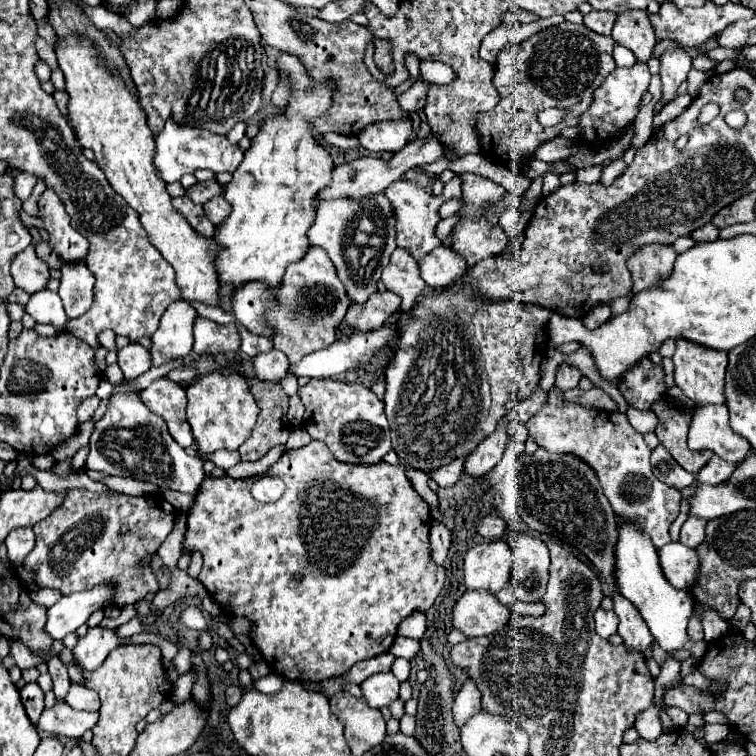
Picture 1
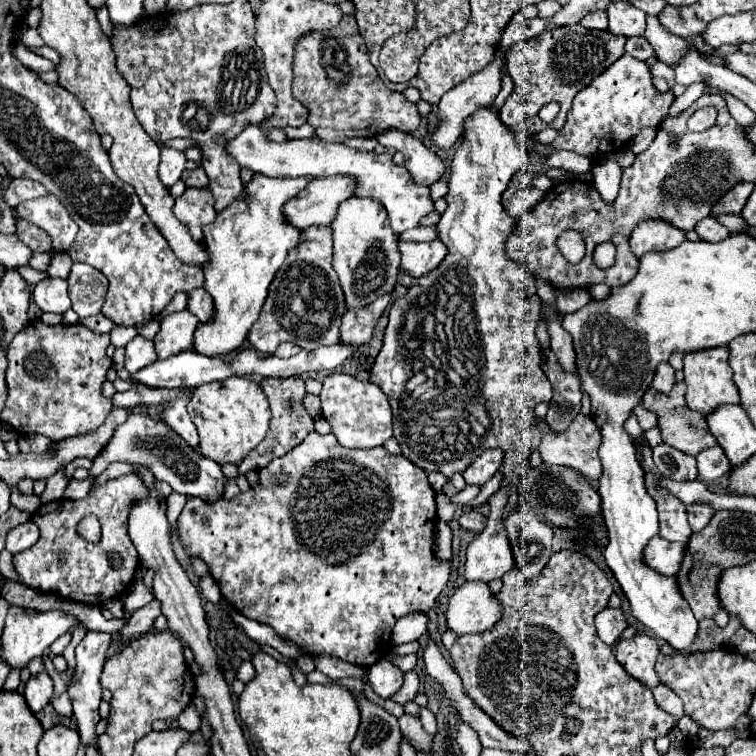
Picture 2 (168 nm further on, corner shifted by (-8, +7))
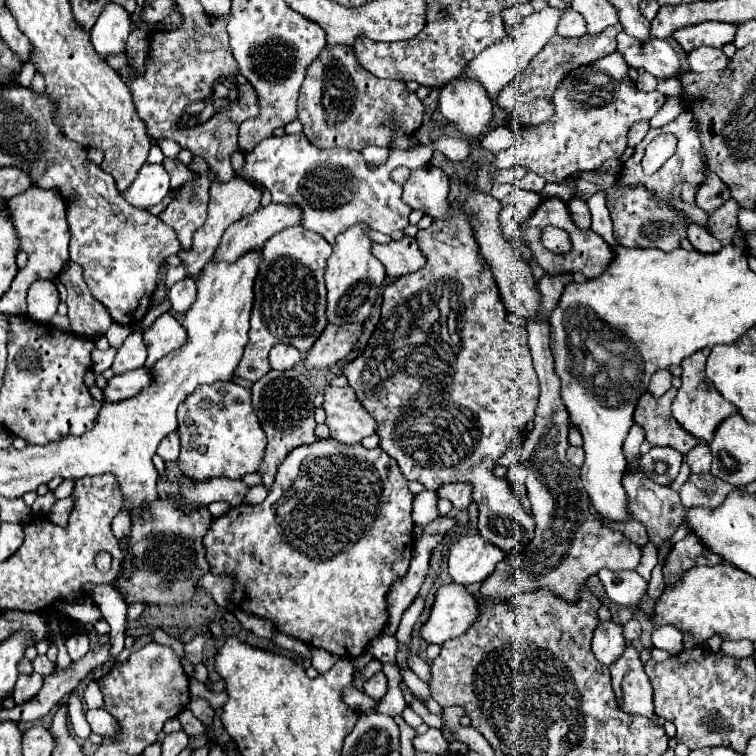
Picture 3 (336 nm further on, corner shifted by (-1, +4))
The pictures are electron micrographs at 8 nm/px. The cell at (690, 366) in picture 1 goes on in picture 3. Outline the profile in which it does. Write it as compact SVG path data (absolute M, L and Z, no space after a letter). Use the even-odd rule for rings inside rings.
M699 350L699 354L693 354L691 358L687 358L687 360L681 364L681 368L683 368L683 372L681 372L681 382L683 382L683 384L681 384L681 388L679 388L679 392L677 392L675 400L673 400L673 406L671 406L673 416L677 418L677 422L679 422L689 434L693 434L695 438L699 438L699 440L703 440L703 442L711 442L713 432L715 432L715 428L721 424L721 420L737 412L737 408L735 408L731 402L727 402L727 400L715 390L715 386L711 386L711 382L705 378L705 362L707 362L707 358L709 358L709 352L711 352L711 350Z

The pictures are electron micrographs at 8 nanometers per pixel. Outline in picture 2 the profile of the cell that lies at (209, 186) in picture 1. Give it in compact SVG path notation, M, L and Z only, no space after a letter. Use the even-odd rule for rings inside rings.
M196 167L194 171L184 171L182 181L186 183L186 187L208 187L208 179L202 167Z

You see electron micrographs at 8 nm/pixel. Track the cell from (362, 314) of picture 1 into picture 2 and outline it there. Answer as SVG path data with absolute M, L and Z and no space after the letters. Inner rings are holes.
M382 295L370 303L370 307L362 307L358 311L346 311L340 325L340 343L360 347L372 339L372 331L382 315L382 311L390 305L390 295Z

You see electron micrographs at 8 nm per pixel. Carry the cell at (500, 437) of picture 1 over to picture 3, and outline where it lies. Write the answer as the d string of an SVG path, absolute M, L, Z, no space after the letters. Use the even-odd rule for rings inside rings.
M453 482L453 484L441 486L437 490L437 494L441 498L451 500L453 506L459 510L465 510L471 504L471 484L467 484L467 482Z

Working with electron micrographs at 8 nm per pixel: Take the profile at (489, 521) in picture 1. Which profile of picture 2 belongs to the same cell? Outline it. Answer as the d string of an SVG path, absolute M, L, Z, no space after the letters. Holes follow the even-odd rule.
M466 509L466 511L458 517L458 523L460 523L464 529L470 529L470 531L478 533L478 531L482 531L482 527L484 527L484 515L478 513L478 511L474 511L474 509Z

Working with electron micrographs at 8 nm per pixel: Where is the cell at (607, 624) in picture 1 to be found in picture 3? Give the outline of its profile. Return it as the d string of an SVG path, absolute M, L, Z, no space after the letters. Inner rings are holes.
M607 620L607 622L599 622L599 626L595 628L593 634L593 654L595 658L603 664L609 666L611 662L615 662L625 650L625 638L623 638L623 626Z

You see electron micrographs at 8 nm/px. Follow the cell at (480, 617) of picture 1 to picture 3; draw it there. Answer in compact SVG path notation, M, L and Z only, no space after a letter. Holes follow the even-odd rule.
M441 586L437 590L431 616L421 628L421 636L429 644L443 644L451 638L459 638L459 634L465 634L465 630L475 624L477 616L477 600L465 586Z

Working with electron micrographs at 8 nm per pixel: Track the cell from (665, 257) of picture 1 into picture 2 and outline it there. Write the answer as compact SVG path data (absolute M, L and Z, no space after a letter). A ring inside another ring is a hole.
M646 219L634 227L630 235L630 247L636 257L642 257L646 251L672 249L680 245L684 239L684 231L676 229L674 225L662 219Z

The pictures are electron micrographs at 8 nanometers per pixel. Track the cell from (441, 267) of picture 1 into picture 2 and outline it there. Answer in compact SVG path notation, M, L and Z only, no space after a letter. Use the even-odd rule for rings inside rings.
M398 241L400 269L412 277L430 273L446 257L446 247L442 241Z

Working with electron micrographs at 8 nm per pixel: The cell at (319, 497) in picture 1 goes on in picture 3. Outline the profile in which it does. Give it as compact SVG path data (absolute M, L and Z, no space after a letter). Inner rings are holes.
M333 438L327 440L315 440L313 444L307 446L297 446L285 460L283 466L279 466L275 482L267 494L267 498L257 504L239 504L233 506L227 514L213 518L205 536L203 536L203 546L205 546L205 558L211 566L211 574L215 576L231 576L233 580L233 594L231 594L231 602L235 604L235 608L243 610L245 614L253 614L259 618L267 618L273 622L275 630L293 636L313 648L323 648L339 658L349 658L355 660L359 658L369 642L373 642L375 638L379 638L389 622L389 612L387 612L387 594L391 590L391 586L403 578L409 570L409 560L411 560L411 552L415 546L415 524L411 520L411 510L413 510L413 498L415 494L409 490L409 480L403 478L403 472L399 470L397 462L385 454L381 448L375 450L367 450L361 444L355 446L343 446L339 442L335 442Z

